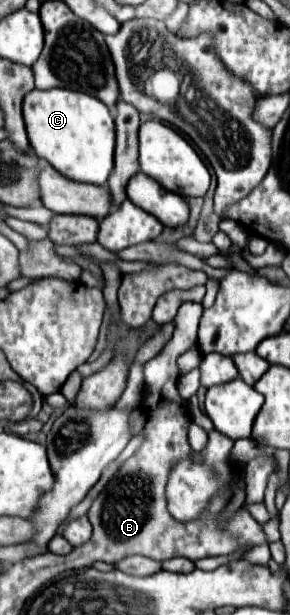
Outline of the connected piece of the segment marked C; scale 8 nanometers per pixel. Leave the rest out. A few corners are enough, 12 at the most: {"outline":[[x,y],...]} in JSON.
{"outline":[[26,94],[30,148],[70,180],[104,186],[114,118],[90,94]]}

